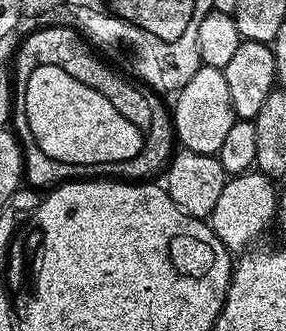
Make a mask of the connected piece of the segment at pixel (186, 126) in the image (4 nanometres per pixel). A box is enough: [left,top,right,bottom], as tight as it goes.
[174,65,238,155]

